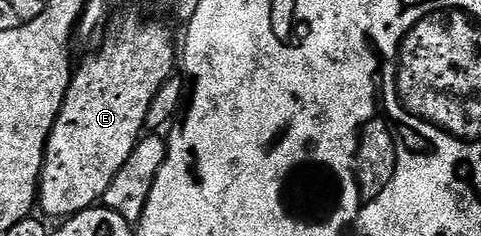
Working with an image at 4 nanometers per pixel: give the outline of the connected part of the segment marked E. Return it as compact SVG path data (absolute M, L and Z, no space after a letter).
M129 16L118 26L114 36L102 42L97 56L89 56L82 64L76 65L73 81L45 143L45 161L39 181L39 208L49 216L68 218L94 207L104 197L107 186L111 186L115 174L119 174L123 162L127 162L127 158L131 158L131 150L135 150L145 128L147 110L151 110L151 102L155 102L159 86L175 75L178 64L179 48L173 45L173 36L167 25L157 20Z

